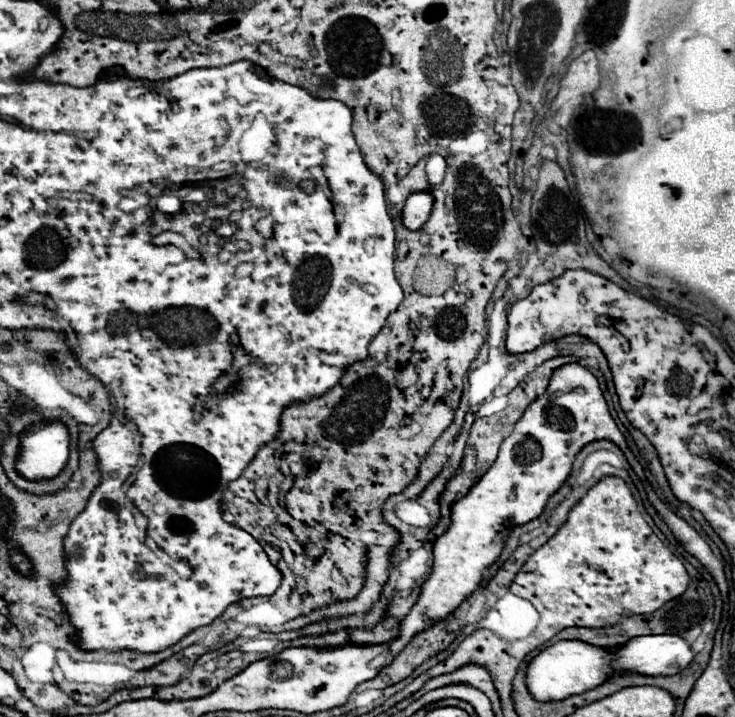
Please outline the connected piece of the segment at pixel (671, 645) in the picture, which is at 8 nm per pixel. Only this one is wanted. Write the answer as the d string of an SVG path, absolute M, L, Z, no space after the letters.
M674 634L660 636L638 636L616 652L606 652L602 648L590 646L578 640L560 640L546 650L542 650L526 670L526 686L530 694L540 700L564 700L574 694L582 694L600 686L612 672L638 672L646 676L670 676L682 672L694 658L690 646Z

